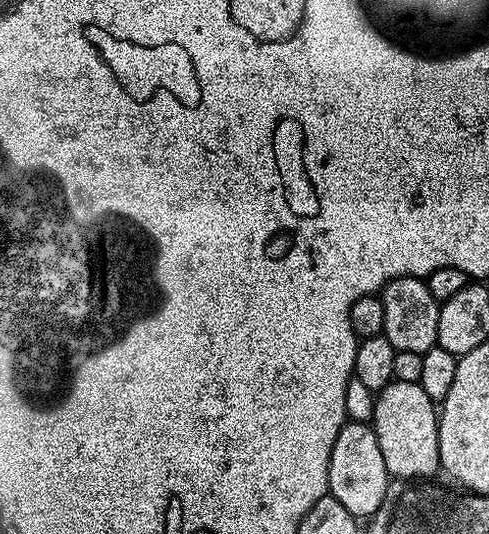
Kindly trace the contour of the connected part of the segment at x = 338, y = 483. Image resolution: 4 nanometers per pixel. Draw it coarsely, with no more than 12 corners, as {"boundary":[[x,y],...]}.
{"boundary":[[370,423],[344,424],[329,458],[329,495],[356,518],[387,496]]}

